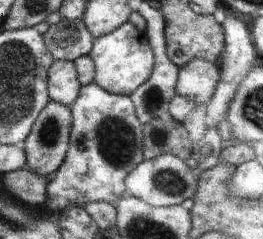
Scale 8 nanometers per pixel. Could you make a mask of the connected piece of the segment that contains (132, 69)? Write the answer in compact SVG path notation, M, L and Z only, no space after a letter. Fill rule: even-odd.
M129 21L118 29L94 40L89 56L95 65L94 83L108 93L129 96L140 88L155 69L155 53L148 44L146 32L136 29Z

